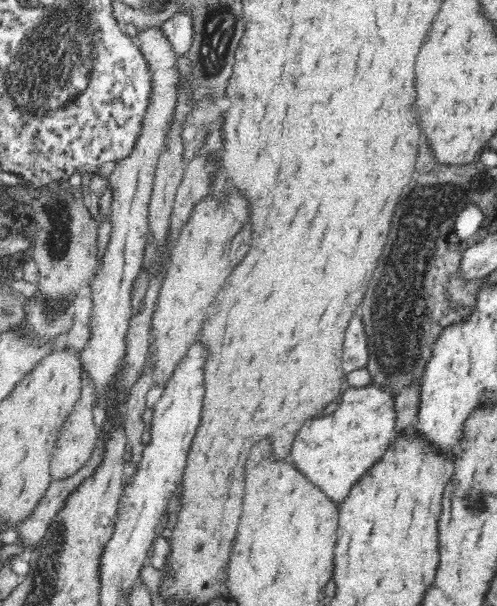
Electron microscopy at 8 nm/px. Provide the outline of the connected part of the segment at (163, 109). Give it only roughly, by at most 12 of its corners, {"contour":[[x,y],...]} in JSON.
{"contour":[[139,33],[152,102],[130,156],[107,178],[111,230],[93,284],[83,366],[102,393],[120,364],[130,290],[174,110],[176,54]]}

